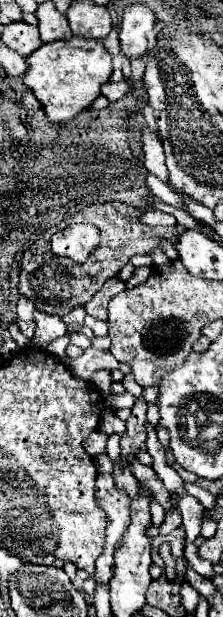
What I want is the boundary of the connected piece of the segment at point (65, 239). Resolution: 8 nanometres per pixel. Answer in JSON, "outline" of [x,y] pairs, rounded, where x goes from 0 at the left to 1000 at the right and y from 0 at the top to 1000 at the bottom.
{"outline":[[[314,365],[233,381],[233,410],[260,417],[323,420],[332,426],[377,426],[404,407],[439,397],[448,381],[413,365]]]}

